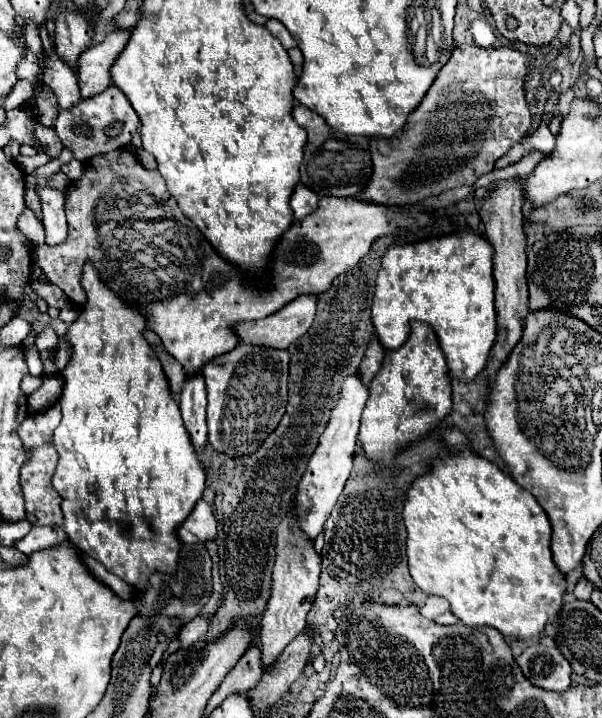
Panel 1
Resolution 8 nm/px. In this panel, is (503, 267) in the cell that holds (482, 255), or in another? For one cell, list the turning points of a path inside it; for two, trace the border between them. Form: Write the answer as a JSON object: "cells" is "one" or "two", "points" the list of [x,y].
{"cells":"two","points":[[486,238],[493,248],[492,262],[495,282],[495,311],[497,316],[497,338],[494,346]]}

